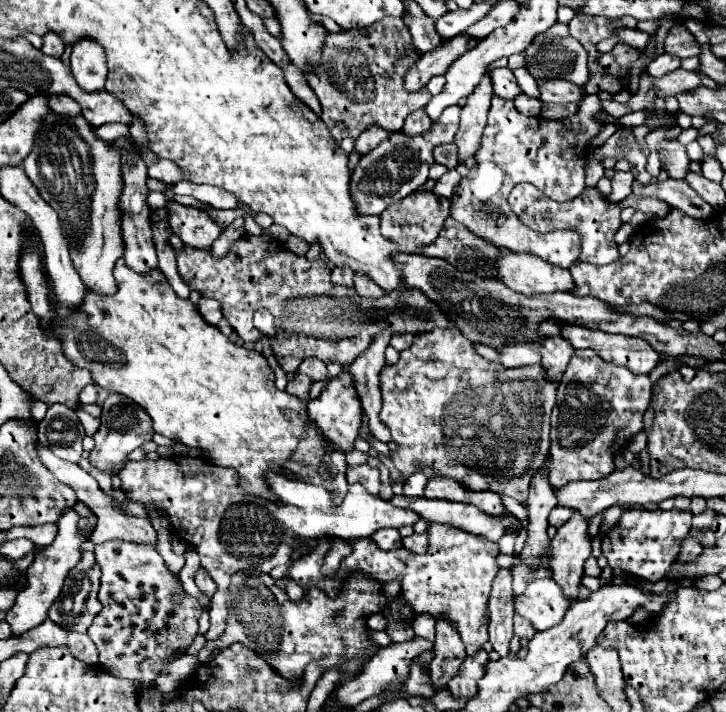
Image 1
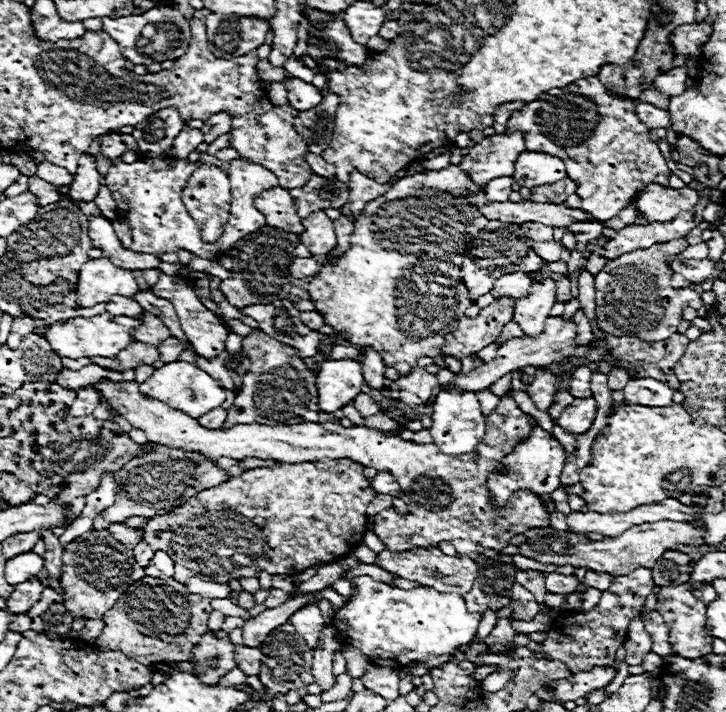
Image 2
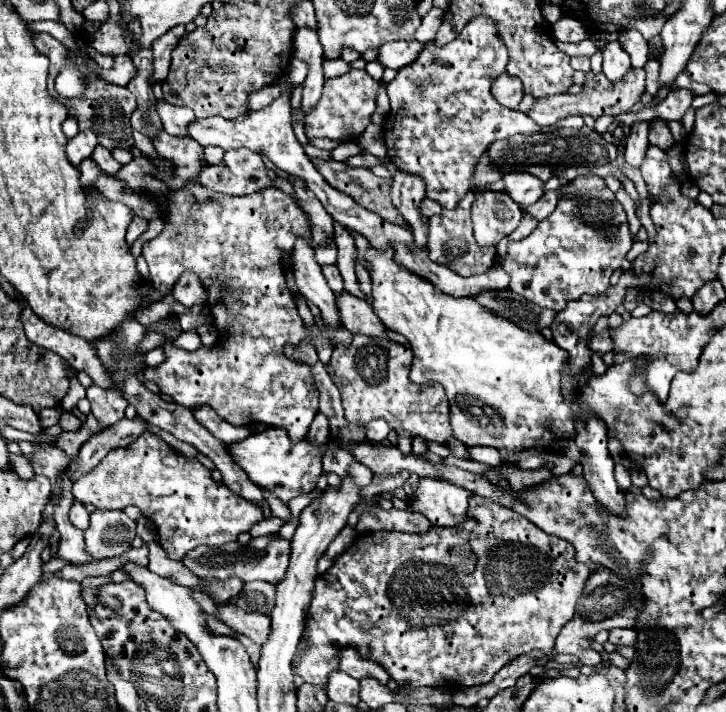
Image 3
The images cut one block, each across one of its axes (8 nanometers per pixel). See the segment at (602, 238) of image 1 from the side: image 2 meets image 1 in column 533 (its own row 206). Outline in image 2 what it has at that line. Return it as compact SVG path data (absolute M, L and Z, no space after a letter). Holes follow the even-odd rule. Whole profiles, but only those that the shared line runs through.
M202 164L186 184L182 200L188 214L198 222L202 238L220 238L230 212L228 176L212 164Z

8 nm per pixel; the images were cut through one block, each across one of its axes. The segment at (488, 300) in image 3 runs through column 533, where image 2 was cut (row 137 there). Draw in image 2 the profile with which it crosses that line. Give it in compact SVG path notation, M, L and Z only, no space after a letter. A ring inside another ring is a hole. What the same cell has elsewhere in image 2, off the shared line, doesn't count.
M327 86L321 92L322 102L314 110L298 112L298 118L294 120L294 130L306 138L306 146L314 154L322 154L332 138L334 130L335 112L340 103L339 96L330 92Z

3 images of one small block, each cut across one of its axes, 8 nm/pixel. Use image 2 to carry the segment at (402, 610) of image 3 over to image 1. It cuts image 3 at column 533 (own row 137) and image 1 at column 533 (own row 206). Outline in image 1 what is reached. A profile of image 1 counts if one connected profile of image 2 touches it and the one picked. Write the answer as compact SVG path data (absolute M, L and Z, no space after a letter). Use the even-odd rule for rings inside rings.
M552 578L530 582L526 592L514 601L515 613L528 618L536 630L560 624L568 606L570 602L560 594L560 588L556 588Z

